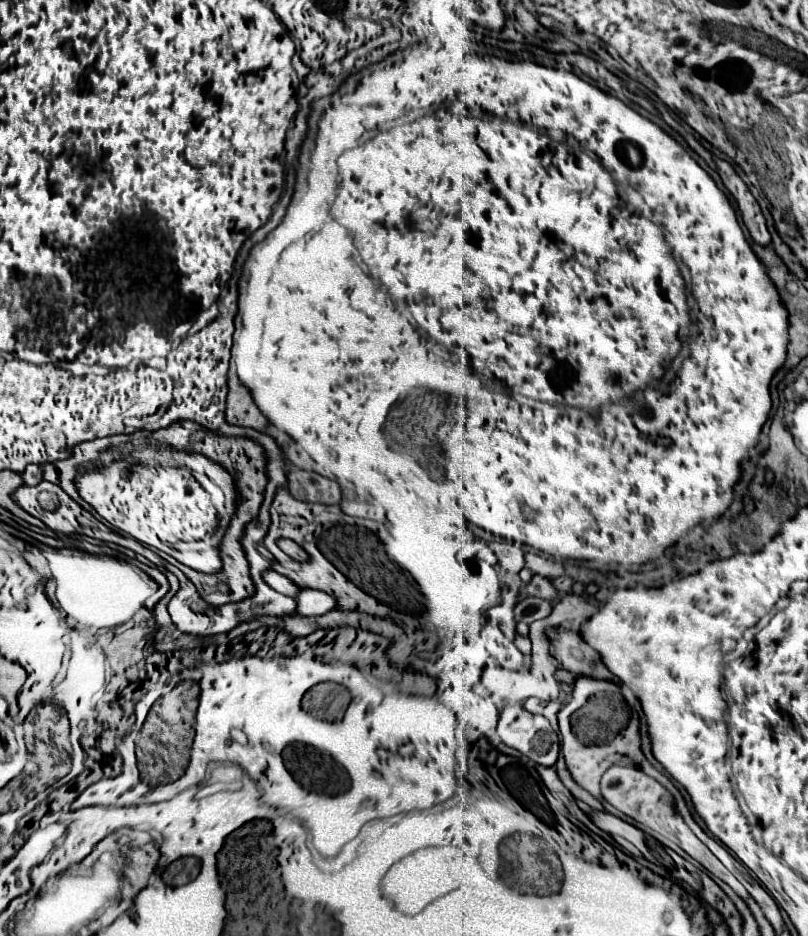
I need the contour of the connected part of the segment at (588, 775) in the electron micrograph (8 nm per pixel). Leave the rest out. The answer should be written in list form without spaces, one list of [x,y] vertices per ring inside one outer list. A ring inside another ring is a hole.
[[[579,676],[573,686],[571,700],[559,712],[559,730],[563,736],[563,756],[571,776],[579,776],[579,786],[587,792],[595,792],[595,798],[601,800],[599,780],[603,772],[613,764],[633,762],[645,774],[657,778],[661,784],[671,790],[673,796],[681,794],[677,786],[645,758],[641,750],[639,736],[639,718],[631,712],[627,700],[621,694],[619,684],[611,680],[597,680],[589,676]]]

